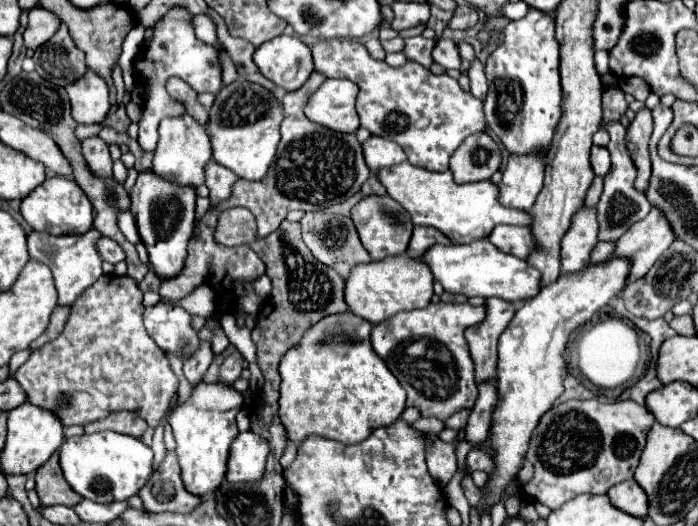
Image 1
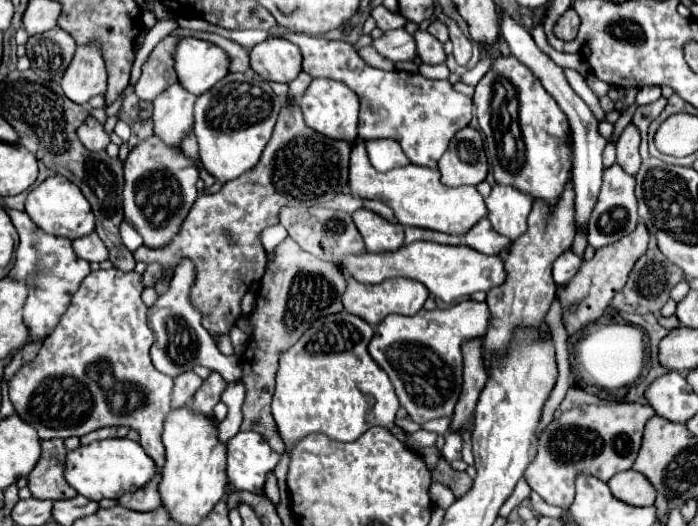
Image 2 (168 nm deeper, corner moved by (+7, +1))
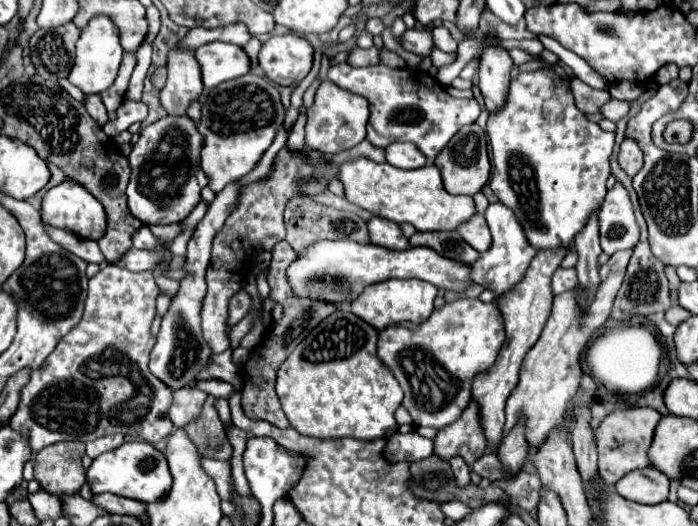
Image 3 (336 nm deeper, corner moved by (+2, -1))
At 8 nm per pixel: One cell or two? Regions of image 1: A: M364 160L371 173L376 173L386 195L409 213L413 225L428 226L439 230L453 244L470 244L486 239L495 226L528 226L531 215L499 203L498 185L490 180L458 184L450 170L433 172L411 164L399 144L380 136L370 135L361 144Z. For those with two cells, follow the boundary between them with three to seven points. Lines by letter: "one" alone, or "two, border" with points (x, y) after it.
A: two, border (407, 161), (400, 161), (390, 166), (381, 167), (375, 172)

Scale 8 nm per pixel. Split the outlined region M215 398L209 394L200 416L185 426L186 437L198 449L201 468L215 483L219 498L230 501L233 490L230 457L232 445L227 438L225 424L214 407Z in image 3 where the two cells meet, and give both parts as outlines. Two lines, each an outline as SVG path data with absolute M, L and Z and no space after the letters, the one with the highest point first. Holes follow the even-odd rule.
M209 394L199 418L193 424L185 426L186 437L196 445L200 455L226 461L230 460L232 445L214 402L215 398Z
M202 456L200 465L205 473L213 479L219 498L229 502L233 490L230 460L215 460Z

